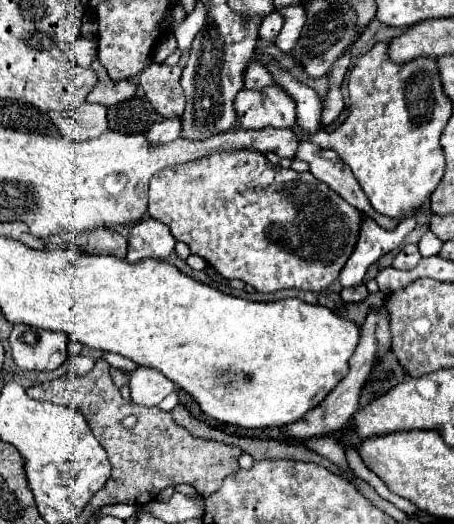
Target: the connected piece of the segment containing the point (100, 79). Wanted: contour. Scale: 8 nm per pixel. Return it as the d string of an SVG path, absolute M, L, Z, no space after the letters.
M97 58L93 60L91 67L97 75L97 87L87 95L89 103L101 103L105 107L111 107L111 105L121 103L125 99L131 99L135 95L137 87L133 81L111 81Z

